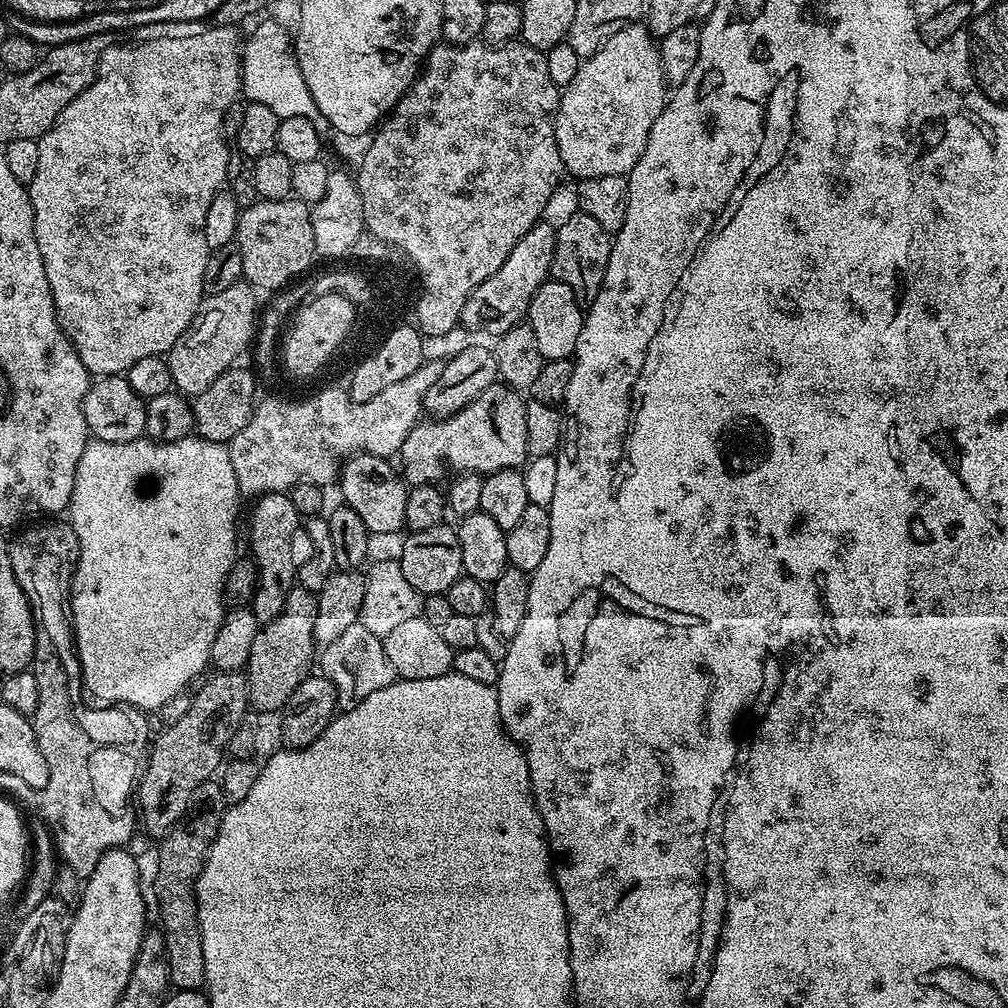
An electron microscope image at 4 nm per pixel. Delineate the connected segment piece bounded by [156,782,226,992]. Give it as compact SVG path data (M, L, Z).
M209 782L198 786L184 817L159 841L160 853L156 856L156 908L160 911L159 927L166 942L166 958L170 970L168 983L176 990L194 992L205 987L206 958L202 954L196 883L225 811L224 789L219 783Z

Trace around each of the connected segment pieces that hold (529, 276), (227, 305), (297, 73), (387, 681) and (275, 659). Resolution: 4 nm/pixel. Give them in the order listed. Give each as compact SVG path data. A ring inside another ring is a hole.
M551 223L535 224L510 250L506 262L486 278L468 296L464 309L460 311L460 319L465 329L485 328L488 332L499 334L510 330L514 325L521 323L528 315L528 307L545 280L549 279L556 245L556 228Z
M241 282L221 292L205 295L190 326L166 353L172 375L172 387L188 398L206 390L219 375L233 367L249 351L258 327L258 304L253 285Z
M274 20L262 21L252 32L250 38L245 39L241 55L241 91L243 97L253 104L266 105L273 110L280 119L290 117L306 117L314 122L315 129L320 137L331 133L332 127L328 119L321 114L313 95L306 87L306 80L298 67L292 37Z
M359 622L349 626L335 642L323 645L318 656L318 668L326 679L334 682L337 705L344 710L358 706L358 702L370 698L374 690L387 688L398 679L394 666L390 666L390 658L386 658L383 639Z
M293 586L290 594L286 594L286 606L278 618L261 627L259 634L254 638L254 646L250 649L250 658L246 675L248 677L248 699L251 707L260 712L279 713L288 703L290 694L298 690L298 686L304 681L314 668L314 657L318 652L318 645L314 638L314 618L318 618L317 593L299 586Z

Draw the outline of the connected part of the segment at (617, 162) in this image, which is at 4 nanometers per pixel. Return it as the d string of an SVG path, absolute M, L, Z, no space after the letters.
M643 23L625 25L581 63L578 74L574 74L567 88L563 89L560 106L554 117L556 145L563 171L580 180L603 176L627 177L638 158L642 158L650 130L658 114L662 114L666 103L664 88L664 63L660 61L657 41Z

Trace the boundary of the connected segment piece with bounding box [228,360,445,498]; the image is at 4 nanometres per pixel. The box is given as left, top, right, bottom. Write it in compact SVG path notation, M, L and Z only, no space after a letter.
M425 360L410 374L410 378L402 378L402 382L394 382L394 386L386 386L379 394L374 394L366 402L345 399L340 392L325 392L319 399L304 404L266 403L259 409L259 415L253 419L248 429L238 430L238 434L228 444L230 462L234 466L234 474L238 478L241 493L255 498L271 492L287 493L295 484L328 483L339 477L340 469L349 456L365 452L371 456L392 458L399 453L402 442L406 442L406 434L418 423L422 416L426 390L438 382L445 361Z

